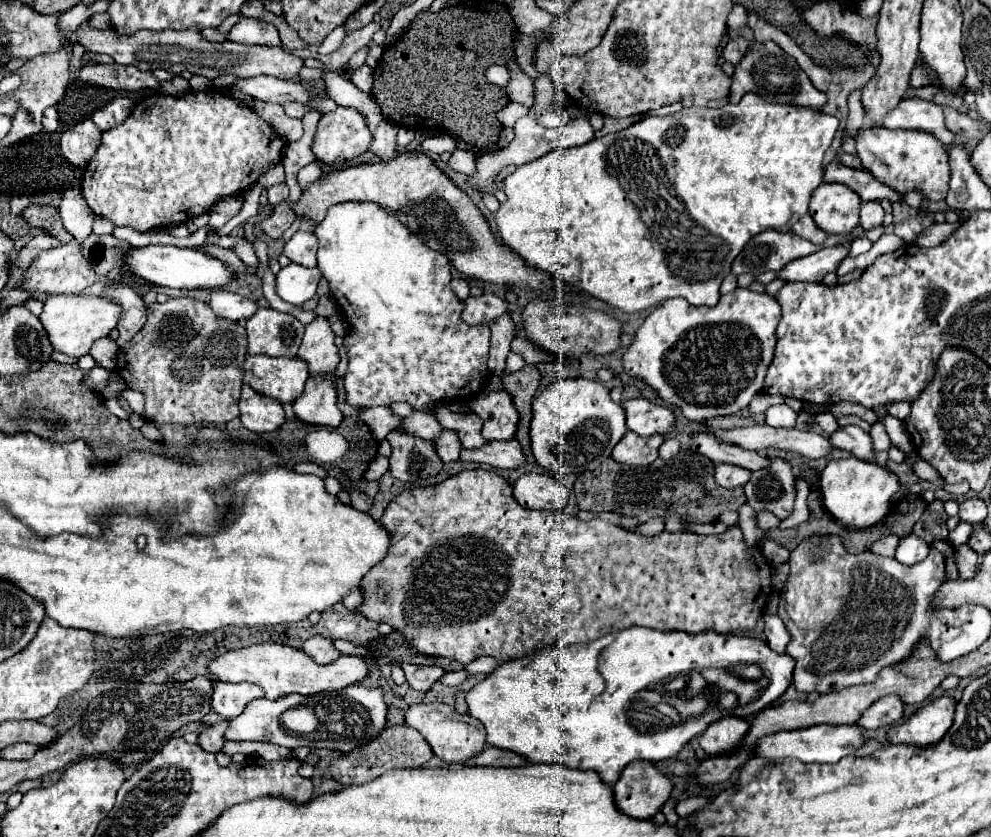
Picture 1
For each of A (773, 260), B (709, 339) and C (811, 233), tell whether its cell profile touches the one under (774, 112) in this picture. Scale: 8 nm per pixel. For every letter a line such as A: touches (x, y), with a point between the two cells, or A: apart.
A: touches (752, 237)
B: touches (688, 302)
C: touches (798, 219)

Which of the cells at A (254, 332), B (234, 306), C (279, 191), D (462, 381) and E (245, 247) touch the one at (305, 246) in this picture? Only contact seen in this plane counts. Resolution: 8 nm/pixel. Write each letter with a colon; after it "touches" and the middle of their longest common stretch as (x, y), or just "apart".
A: apart
B: apart
C: apart
D: touches (317, 248)
E: apart

